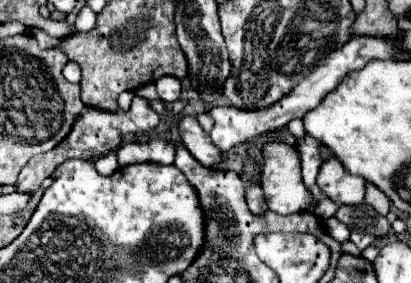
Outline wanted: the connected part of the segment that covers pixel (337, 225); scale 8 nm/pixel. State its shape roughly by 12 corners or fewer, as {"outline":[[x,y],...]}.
{"outline":[[334,216],[326,222],[326,230],[338,242],[348,240],[348,226]]}

